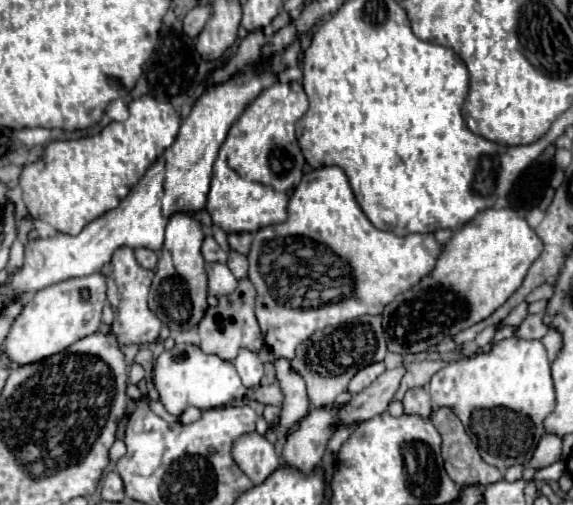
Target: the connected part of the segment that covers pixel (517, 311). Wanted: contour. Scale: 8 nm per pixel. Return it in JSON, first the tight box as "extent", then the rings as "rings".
{"extent":[498,302,528,328],"rings":[[[522,302],[522,304],[518,304],[502,322],[500,322],[500,326],[498,328],[504,328],[504,326],[518,326],[524,318],[526,318],[526,308],[528,308],[528,304],[526,302]]]}

